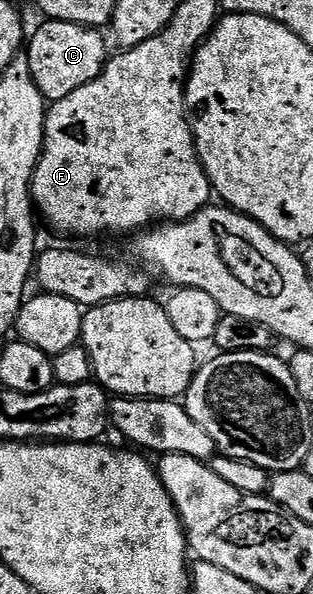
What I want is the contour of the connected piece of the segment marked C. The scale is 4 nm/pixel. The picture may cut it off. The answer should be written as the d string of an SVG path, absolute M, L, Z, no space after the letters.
M47 20L32 36L30 33L25 55L29 70L33 74L33 82L37 90L41 90L44 100L54 102L69 98L73 90L81 90L81 86L102 76L103 68L109 59L103 34L97 28L87 28L83 24L60 20Z

